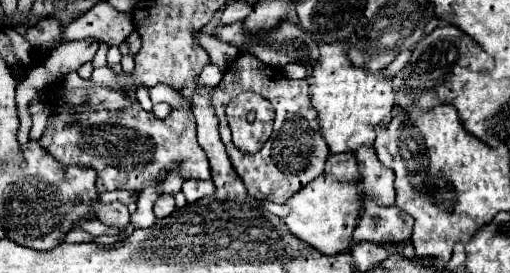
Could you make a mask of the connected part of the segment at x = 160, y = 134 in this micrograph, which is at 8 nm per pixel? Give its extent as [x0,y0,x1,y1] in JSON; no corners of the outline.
[38,83,210,193]

